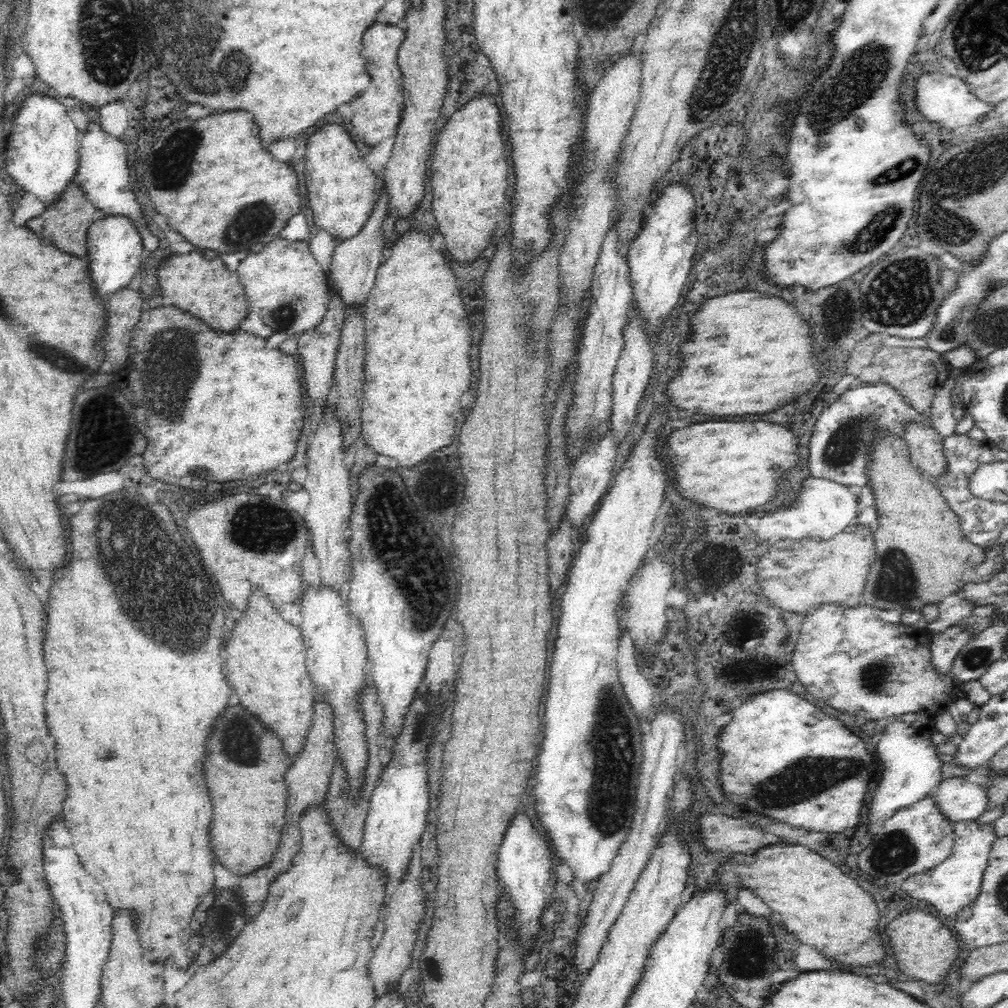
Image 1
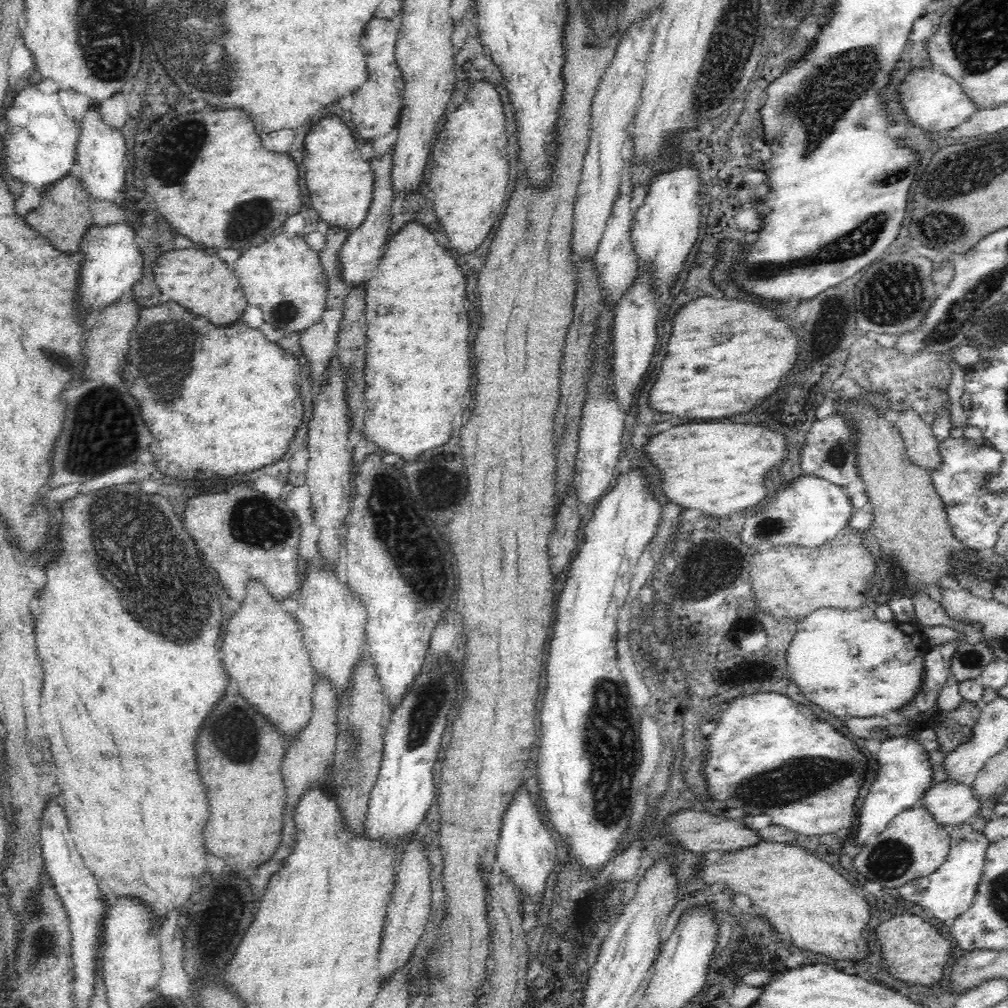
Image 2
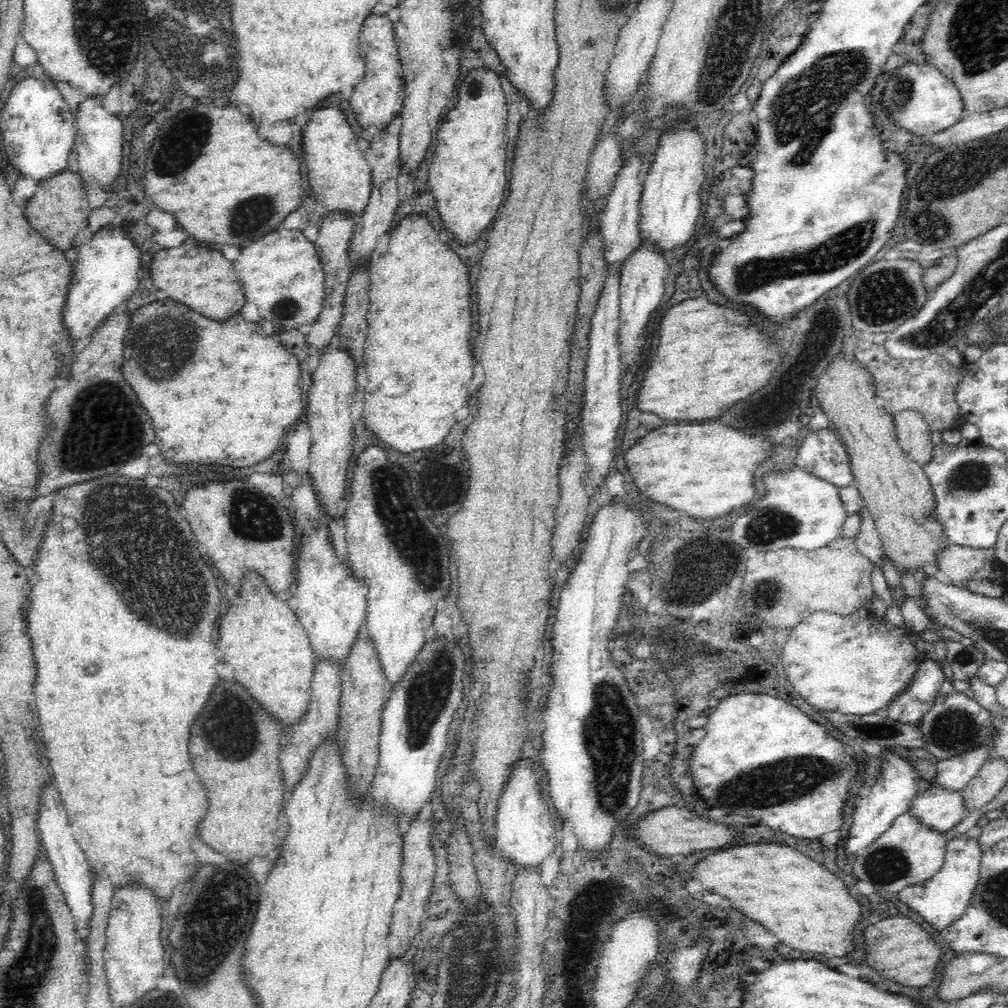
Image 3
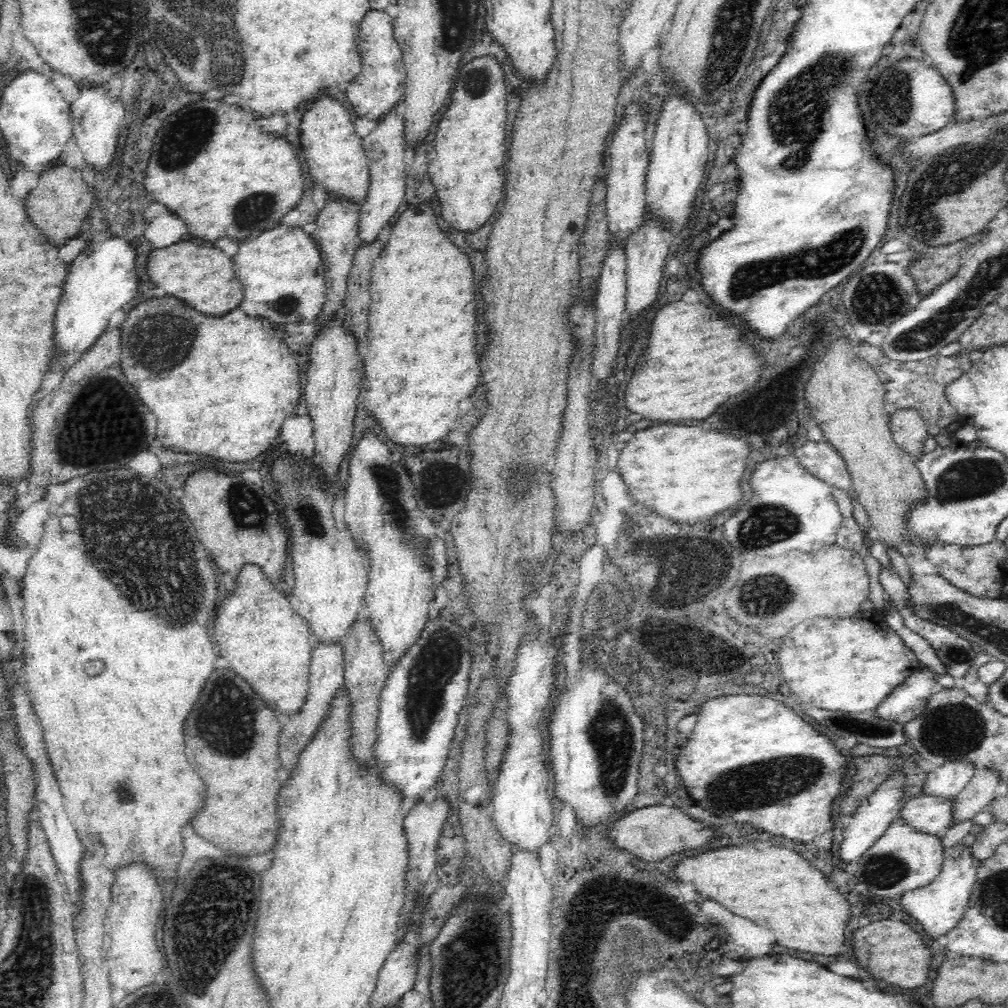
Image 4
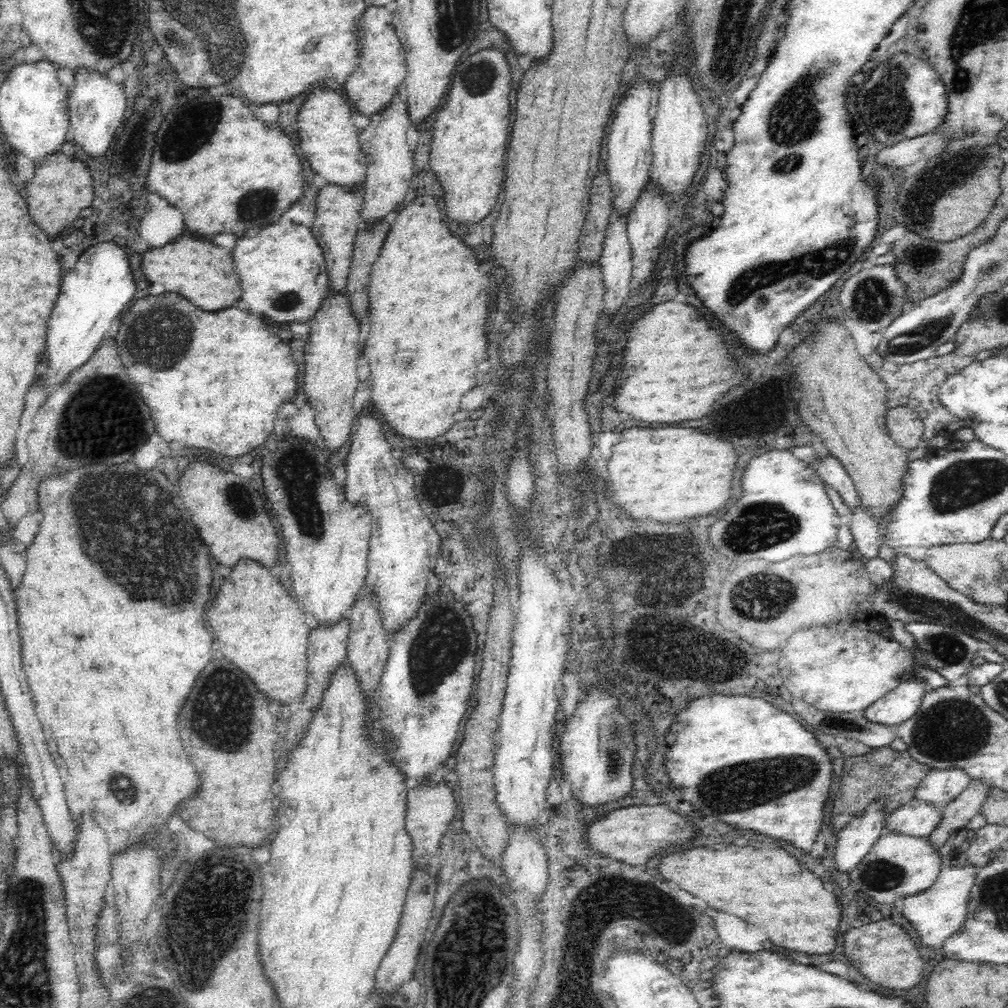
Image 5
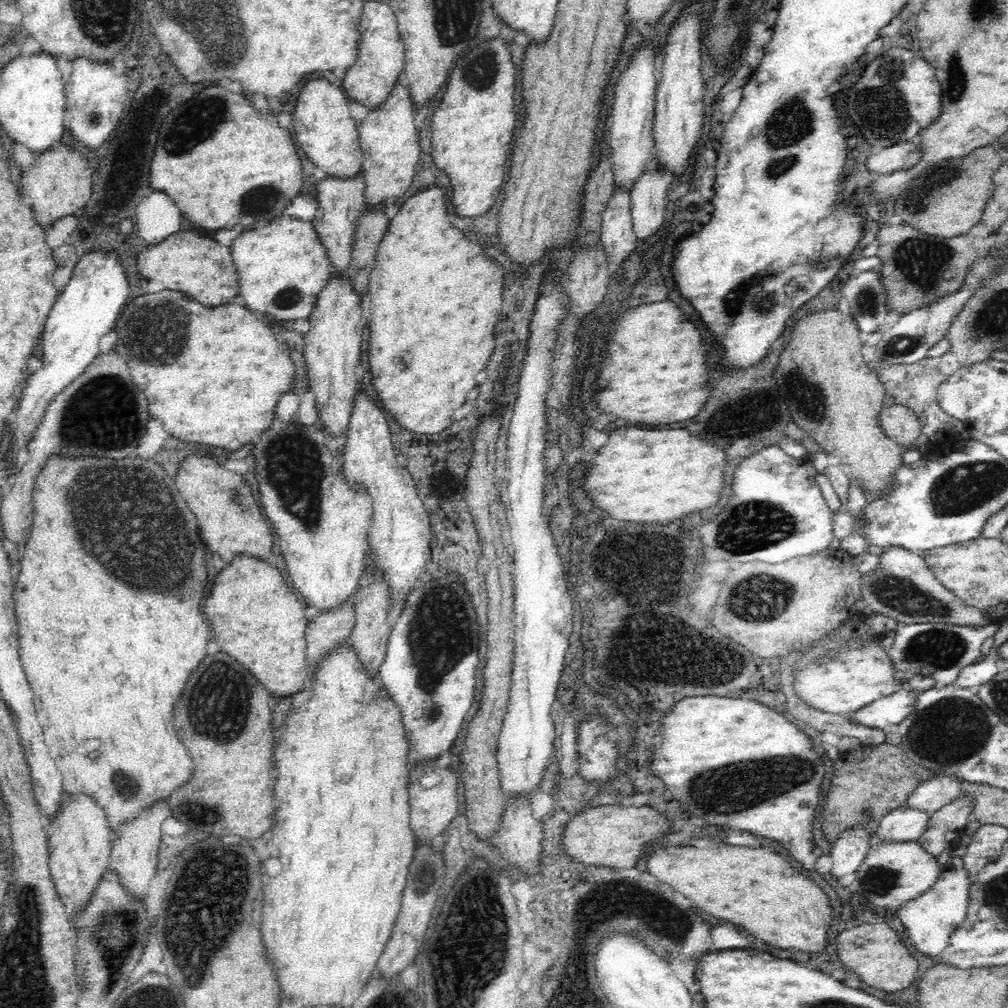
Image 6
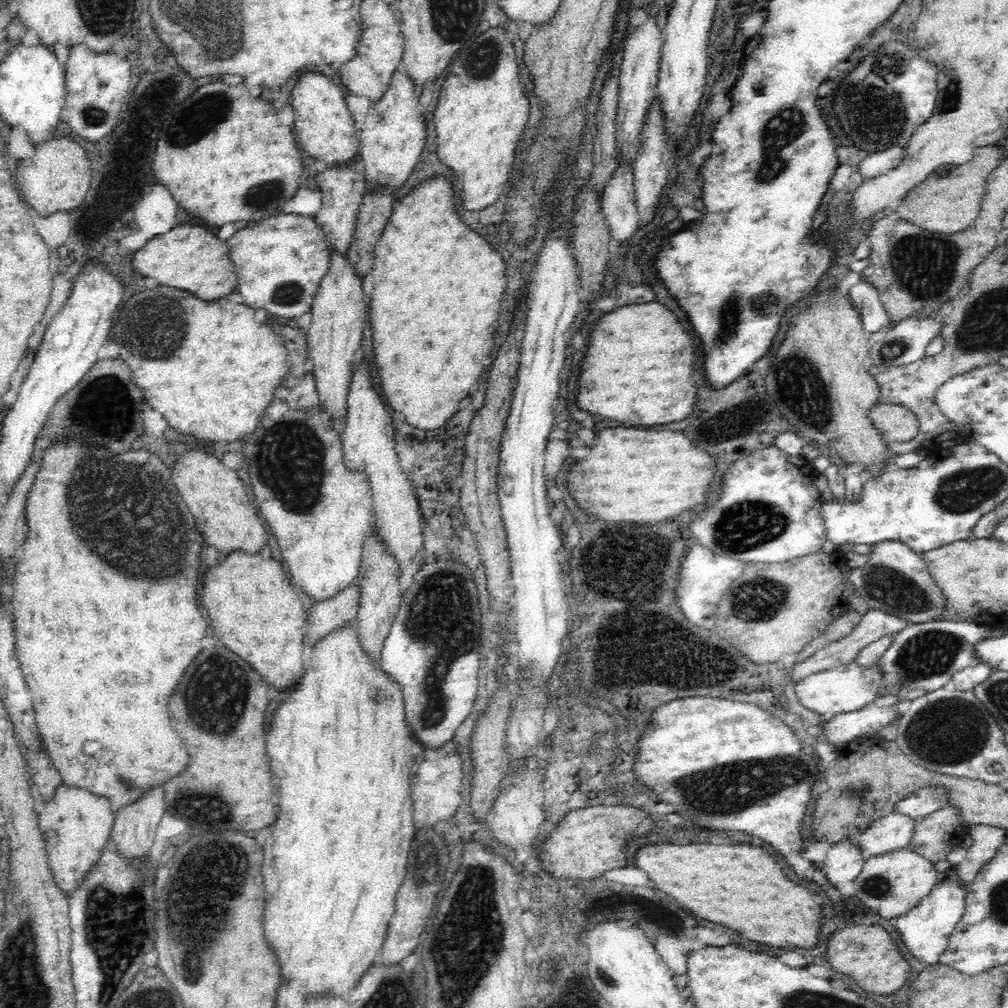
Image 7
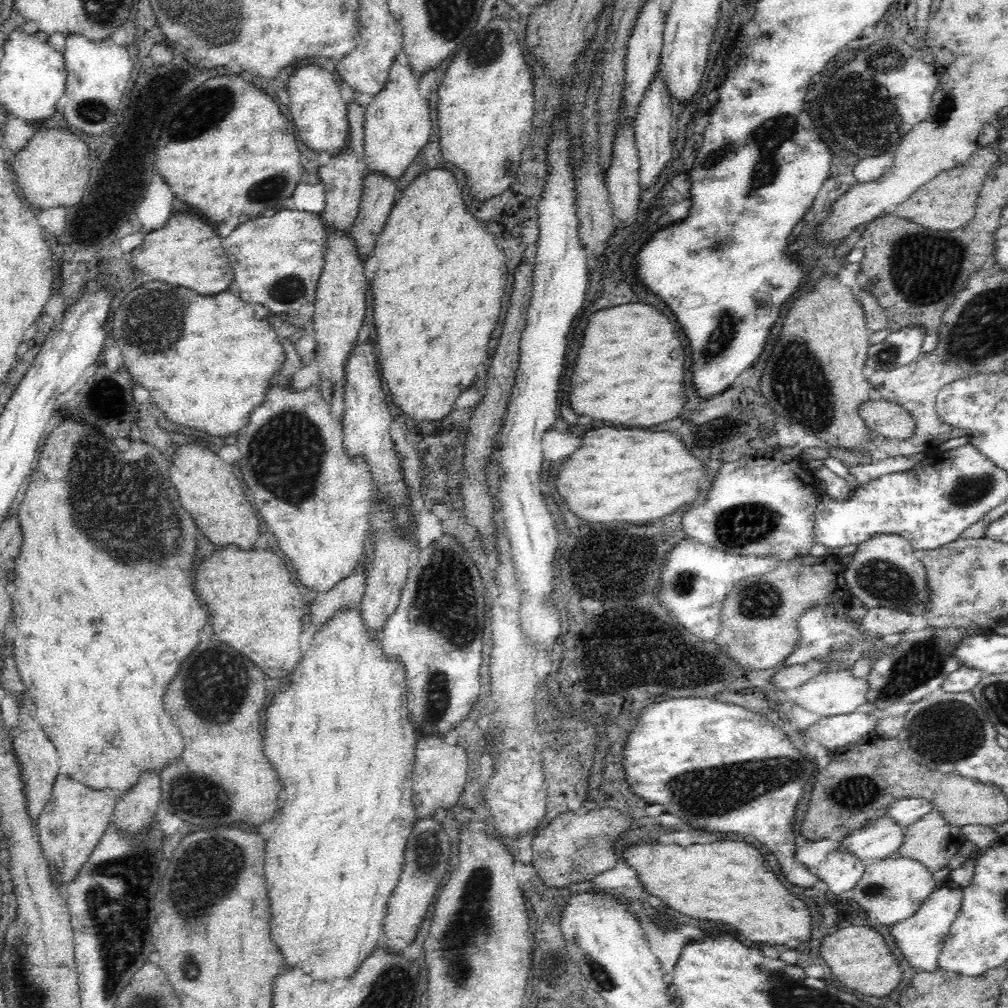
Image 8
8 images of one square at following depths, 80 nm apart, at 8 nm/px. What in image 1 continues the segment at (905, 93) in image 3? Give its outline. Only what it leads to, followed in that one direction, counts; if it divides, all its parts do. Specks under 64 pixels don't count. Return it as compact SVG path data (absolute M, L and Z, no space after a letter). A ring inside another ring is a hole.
M932 71L918 76L914 89L916 108L926 116L926 120L936 121L946 128L975 128L996 108L994 103L972 93L966 81L943 72Z

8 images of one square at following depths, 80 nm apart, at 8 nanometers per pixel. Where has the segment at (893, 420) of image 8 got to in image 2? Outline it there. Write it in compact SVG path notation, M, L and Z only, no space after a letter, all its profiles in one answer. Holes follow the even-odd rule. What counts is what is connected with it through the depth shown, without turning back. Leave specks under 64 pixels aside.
M914 410L902 411L894 424L902 433L912 464L928 472L942 464L940 440L934 436L932 424L924 422Z

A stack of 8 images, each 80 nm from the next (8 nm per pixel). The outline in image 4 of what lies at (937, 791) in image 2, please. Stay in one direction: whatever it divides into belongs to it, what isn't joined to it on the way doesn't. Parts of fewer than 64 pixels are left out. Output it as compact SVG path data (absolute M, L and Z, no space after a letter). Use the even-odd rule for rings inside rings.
M922 792L907 798L900 812L900 817L904 817L918 831L940 835L952 827L954 816L954 797Z

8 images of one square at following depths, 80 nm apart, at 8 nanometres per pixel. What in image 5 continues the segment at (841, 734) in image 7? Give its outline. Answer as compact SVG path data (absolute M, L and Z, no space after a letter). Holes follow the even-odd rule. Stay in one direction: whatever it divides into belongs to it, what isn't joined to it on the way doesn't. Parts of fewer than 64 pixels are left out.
M908 678L864 711L865 716L877 723L900 725L918 713L924 694L926 682L920 678Z

